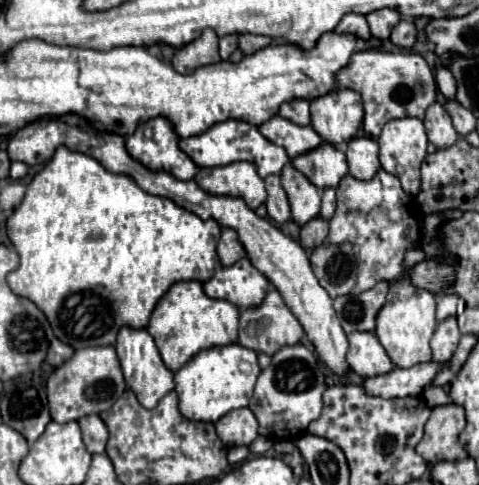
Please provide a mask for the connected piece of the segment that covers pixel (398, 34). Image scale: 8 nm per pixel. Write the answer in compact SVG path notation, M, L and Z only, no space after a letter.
M401 21L401 23L391 31L391 37L389 37L389 39L391 39L393 45L409 49L409 47L415 43L415 37L417 37L415 23L413 23L413 21Z

